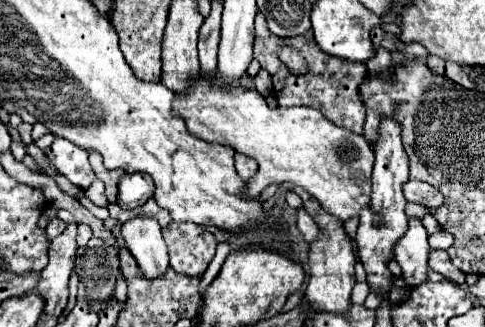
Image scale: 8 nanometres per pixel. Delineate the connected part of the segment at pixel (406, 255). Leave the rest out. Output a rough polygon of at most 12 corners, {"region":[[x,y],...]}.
{"region":[[409,217],[393,253],[407,285],[427,281],[429,243],[419,217]]}

